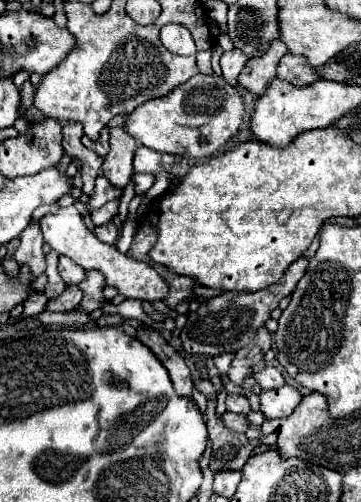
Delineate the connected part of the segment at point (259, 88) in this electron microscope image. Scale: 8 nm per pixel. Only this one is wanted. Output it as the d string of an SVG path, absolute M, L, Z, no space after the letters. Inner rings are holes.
M276 40L264 56L248 60L244 70L238 76L240 86L262 96L266 92L266 88L270 86L270 82L276 78L276 66L286 52L288 52L286 44L282 44L282 40Z

